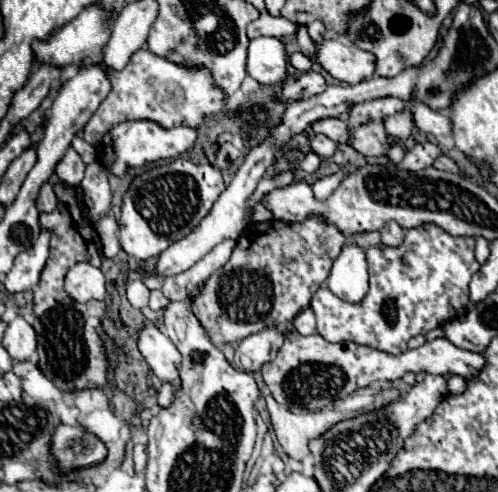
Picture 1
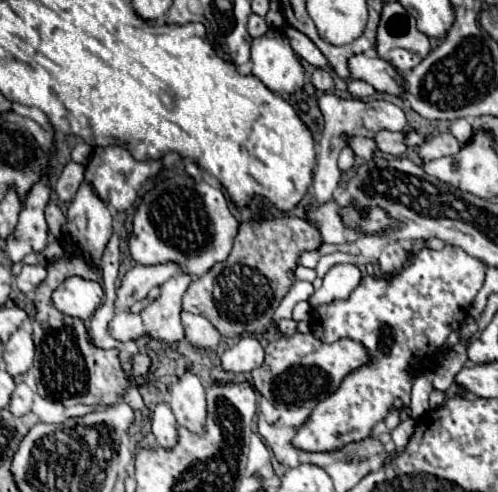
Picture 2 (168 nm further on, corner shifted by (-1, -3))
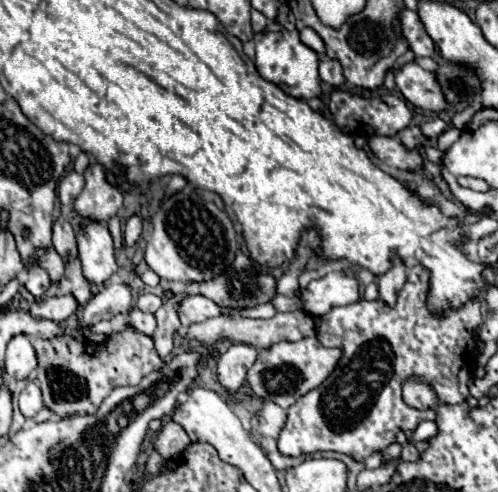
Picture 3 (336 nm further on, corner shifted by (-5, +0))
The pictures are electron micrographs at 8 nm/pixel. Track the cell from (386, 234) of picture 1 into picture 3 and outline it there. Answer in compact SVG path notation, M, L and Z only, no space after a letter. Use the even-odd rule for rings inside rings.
M398 256L392 258L390 270L384 272L382 276L378 276L376 282L378 282L378 288L380 288L380 300L384 300L386 304L394 304L400 288L406 282L406 264L404 264L404 260L400 260Z

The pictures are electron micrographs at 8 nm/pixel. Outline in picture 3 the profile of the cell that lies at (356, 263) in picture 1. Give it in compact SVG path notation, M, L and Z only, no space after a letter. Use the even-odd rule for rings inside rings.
M334 270L320 280L312 280L308 288L302 290L302 298L308 314L322 316L336 306L354 304L360 298L358 280L344 270Z

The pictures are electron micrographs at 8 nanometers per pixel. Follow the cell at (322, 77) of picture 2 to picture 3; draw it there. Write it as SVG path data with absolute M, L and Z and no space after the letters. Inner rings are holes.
M322 60L320 62L320 78L332 86L340 86L344 82L342 76L342 66L338 60Z

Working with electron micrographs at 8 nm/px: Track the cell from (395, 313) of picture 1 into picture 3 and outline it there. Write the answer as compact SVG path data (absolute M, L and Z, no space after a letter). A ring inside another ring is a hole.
M416 264L408 270L408 278L404 288L398 294L394 306L378 300L358 300L350 306L332 308L328 314L318 318L318 340L324 346L340 346L344 356L338 364L338 370L316 390L302 396L292 408L288 408L288 420L278 436L278 450L286 456L302 456L322 450L342 452L358 462L366 460L372 452L386 448L396 442L396 430L414 430L420 420L436 420L436 412L416 410L408 406L402 398L402 386L416 378L428 384L440 404L458 404L468 398L468 380L474 376L476 368L476 328L482 322L482 304L480 298L474 296L460 308L448 308L442 314L434 314L428 310L426 300L430 292L430 272Z

